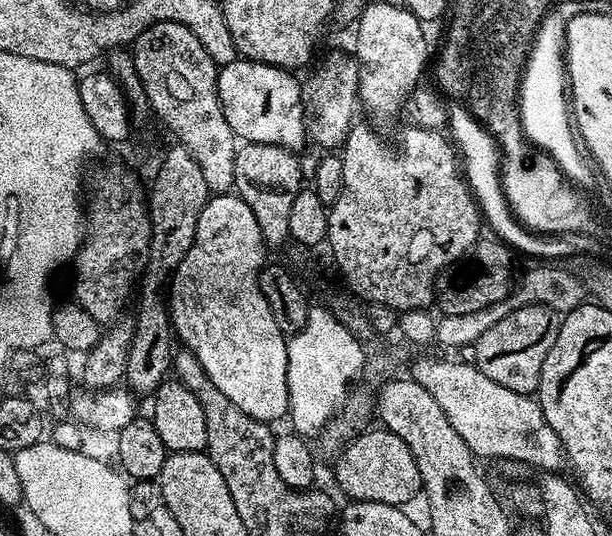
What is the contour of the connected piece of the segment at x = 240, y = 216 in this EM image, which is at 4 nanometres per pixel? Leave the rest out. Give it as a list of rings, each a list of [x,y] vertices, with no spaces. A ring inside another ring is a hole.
[[[234,192],[212,196],[201,211],[201,219],[197,219],[197,235],[193,239],[193,247],[189,247],[189,255],[185,255],[185,259],[181,259],[181,263],[176,267],[173,276],[170,278],[169,312],[174,336],[178,340],[179,337],[183,340],[180,341],[182,348],[187,349],[193,355],[197,355],[197,363],[201,363],[201,367],[205,367],[205,375],[209,375],[209,379],[213,379],[213,384],[232,403],[237,403],[237,407],[241,407],[241,411],[245,411],[245,415],[253,415],[253,419],[258,421],[276,423],[275,421],[281,420],[282,417],[284,420],[291,408],[289,391],[287,390],[287,337],[277,327],[277,319],[273,319],[273,311],[269,311],[269,303],[259,286],[259,273],[265,264],[263,252],[265,252],[265,246],[261,235],[261,227],[257,227],[257,219],[254,217],[253,211],[249,211],[249,203],[242,201]]]

